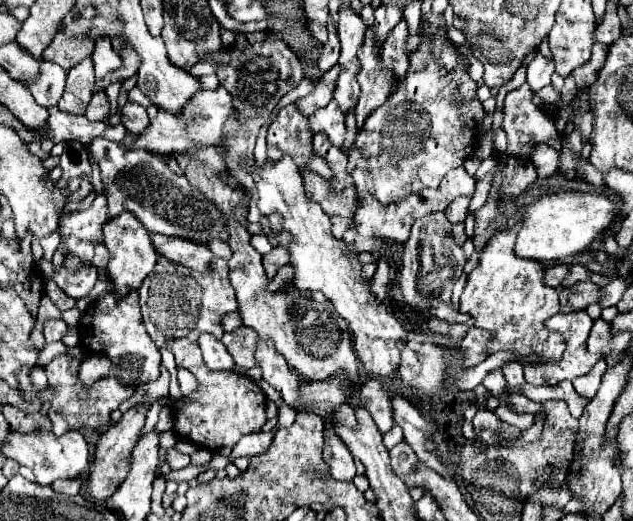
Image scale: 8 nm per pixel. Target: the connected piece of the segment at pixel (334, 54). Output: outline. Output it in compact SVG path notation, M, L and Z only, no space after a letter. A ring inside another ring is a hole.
M332 22L332 32L330 32L328 42L324 44L324 50L322 50L320 60L318 60L320 72L330 70L338 62L338 56L340 56L340 40L338 40L338 32L336 32L336 24Z

